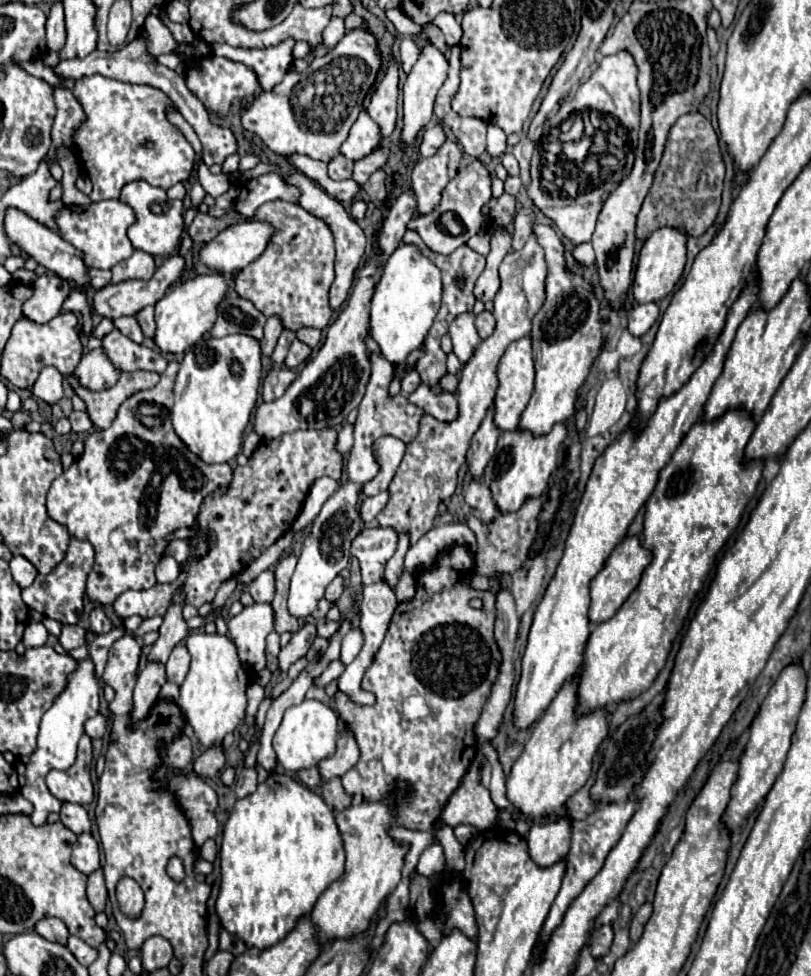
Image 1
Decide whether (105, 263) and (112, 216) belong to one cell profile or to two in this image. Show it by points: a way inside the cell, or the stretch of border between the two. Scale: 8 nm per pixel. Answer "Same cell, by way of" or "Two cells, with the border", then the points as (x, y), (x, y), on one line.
Same cell, by way of (107, 239)

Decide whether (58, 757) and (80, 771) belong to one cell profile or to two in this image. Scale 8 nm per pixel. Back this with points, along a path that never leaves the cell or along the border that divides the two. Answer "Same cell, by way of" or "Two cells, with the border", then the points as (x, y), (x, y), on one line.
Two cells, with the border (63, 802), (56, 799), (50, 793), (46, 777), (50, 771), (66, 771), (75, 763), (77, 748), (81, 736), (84, 734)

